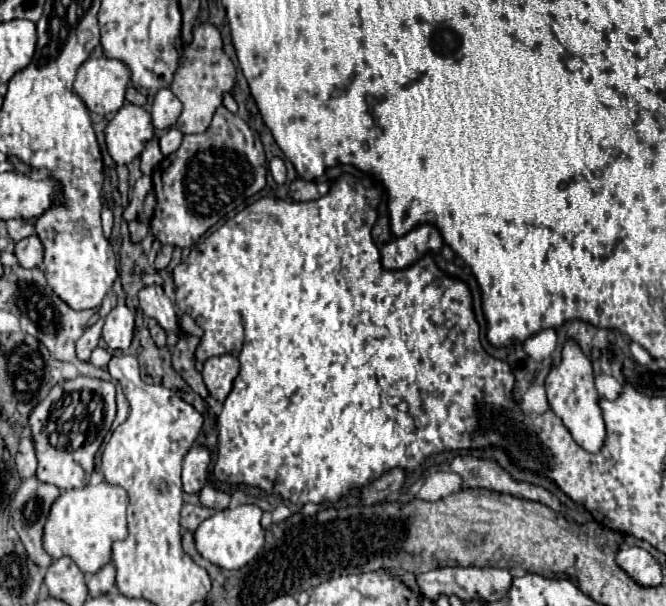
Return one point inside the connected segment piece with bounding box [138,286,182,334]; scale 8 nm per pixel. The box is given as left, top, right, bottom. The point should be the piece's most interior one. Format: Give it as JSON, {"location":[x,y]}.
{"location":[154,303]}

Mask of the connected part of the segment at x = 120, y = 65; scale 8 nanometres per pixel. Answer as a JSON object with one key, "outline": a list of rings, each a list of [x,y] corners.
{"outline":[[[88,58],[74,80],[74,92],[84,100],[94,114],[108,116],[124,104],[126,88],[130,86],[130,68],[122,60]]]}

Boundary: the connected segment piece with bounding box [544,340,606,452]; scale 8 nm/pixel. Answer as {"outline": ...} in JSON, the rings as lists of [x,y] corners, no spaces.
{"outline":[[[568,340],[562,348],[562,360],[558,366],[550,370],[546,376],[546,394],[550,408],[562,418],[564,426],[570,430],[572,438],[588,452],[598,452],[604,444],[604,420],[602,420],[602,410],[598,406],[598,392],[594,388],[594,372],[590,360],[584,356],[580,346],[574,340]]]}

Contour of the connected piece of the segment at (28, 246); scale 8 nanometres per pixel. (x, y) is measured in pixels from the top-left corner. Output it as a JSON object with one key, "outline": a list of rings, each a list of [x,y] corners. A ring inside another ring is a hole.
{"outline":[[[36,234],[28,236],[26,240],[16,242],[16,250],[14,250],[18,264],[22,268],[36,268],[42,266],[42,242],[38,240]]]}

